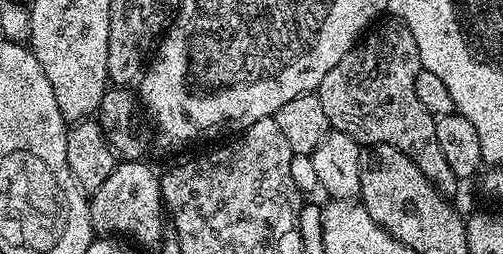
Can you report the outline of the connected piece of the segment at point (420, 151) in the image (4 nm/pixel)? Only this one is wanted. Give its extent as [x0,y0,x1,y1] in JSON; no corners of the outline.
[317,23,461,198]

